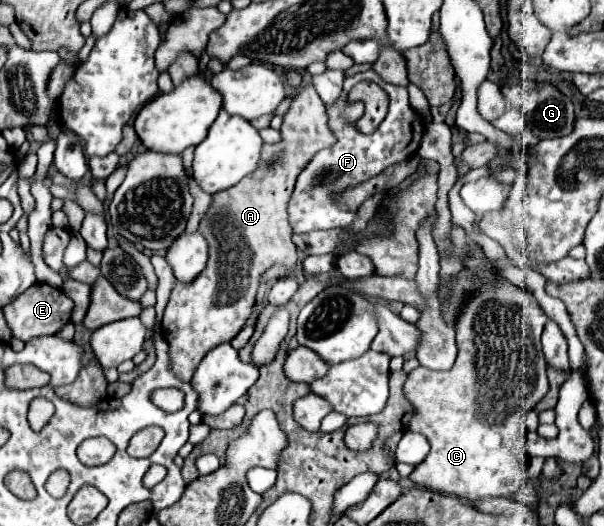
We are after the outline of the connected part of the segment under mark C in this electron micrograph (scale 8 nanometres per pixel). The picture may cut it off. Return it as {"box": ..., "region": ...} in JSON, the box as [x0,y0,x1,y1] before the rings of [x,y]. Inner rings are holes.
{"box":[403,279,549,501],"region":[[[481,279],[481,285],[481,293],[469,297],[469,305],[465,305],[457,325],[453,325],[459,349],[455,365],[449,371],[417,367],[409,373],[403,387],[407,401],[415,407],[409,429],[423,433],[431,443],[427,459],[415,467],[409,479],[431,491],[457,495],[469,501],[481,497],[509,497],[523,485],[523,441],[519,437],[519,419],[515,415],[517,411],[521,413],[525,399],[529,399],[529,409],[533,409],[549,391],[547,363],[541,349],[541,333],[547,321],[543,309],[529,291],[505,279]]]}

